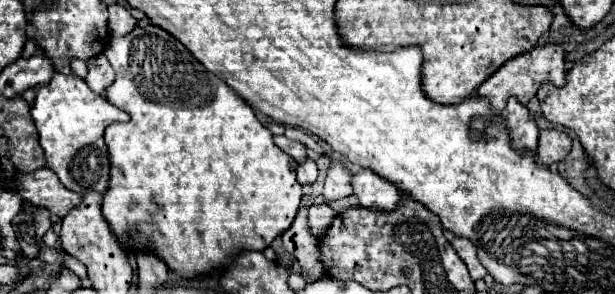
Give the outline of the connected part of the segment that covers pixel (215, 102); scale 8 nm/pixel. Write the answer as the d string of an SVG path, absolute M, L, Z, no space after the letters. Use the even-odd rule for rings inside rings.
M138 23L132 29L132 33L124 35L124 37L112 37L108 41L108 47L104 49L104 53L116 71L114 83L106 89L106 99L112 105L126 111L130 115L130 121L108 125L104 131L112 171L110 171L110 187L108 187L108 191L104 195L104 203L102 203L102 213L104 213L106 221L110 223L112 231L118 235L118 239L128 249L128 253L132 253L132 249L150 249L158 257L162 257L166 261L166 265L172 271L176 271L180 277L196 277L196 275L208 273L216 267L224 267L228 261L232 261L232 257L240 249L256 249L256 251L266 249L274 241L274 237L278 237L282 231L286 231L292 225L296 211L300 207L300 197L302 197L302 187L296 181L298 163L294 157L288 157L280 147L276 147L272 133L258 121L258 117L254 115L250 105L246 105L232 89L228 89L224 81L218 81L210 73L204 73L204 77L208 77L208 79L202 77L198 81L196 57L178 39L174 39L168 31L164 31L162 27L156 27L152 23ZM118 173L136 179L136 183L118 183Z

